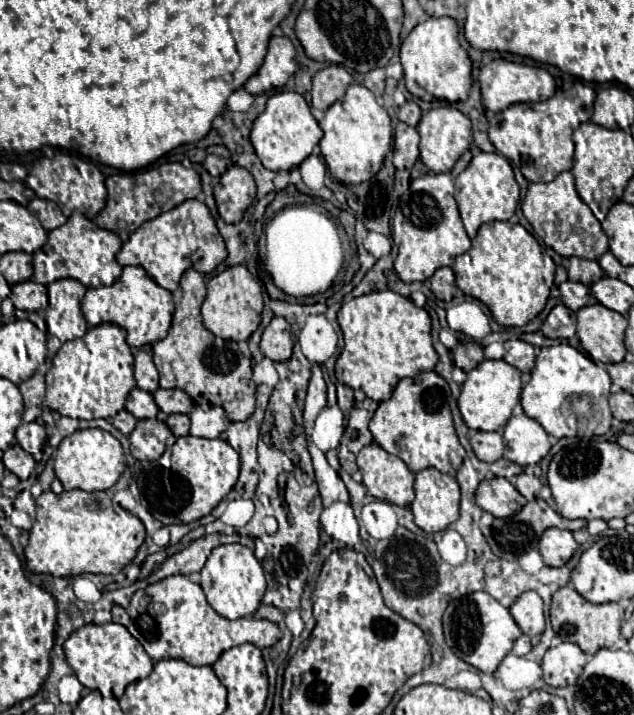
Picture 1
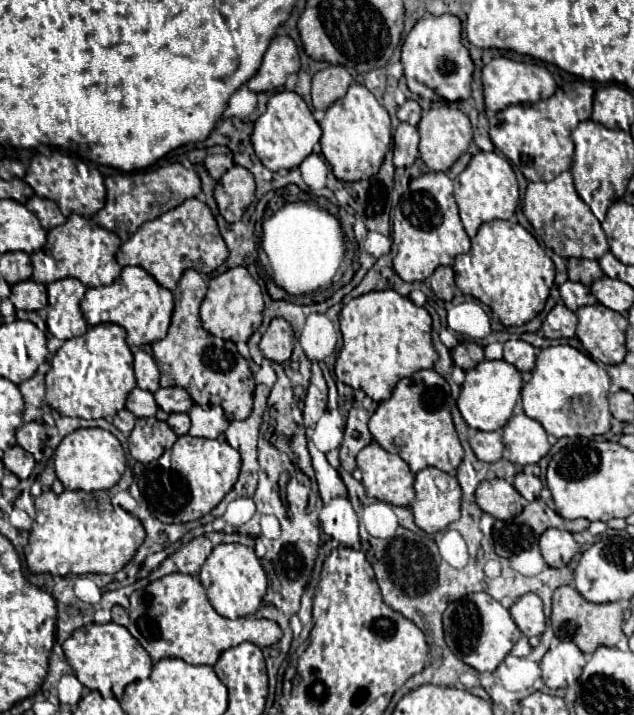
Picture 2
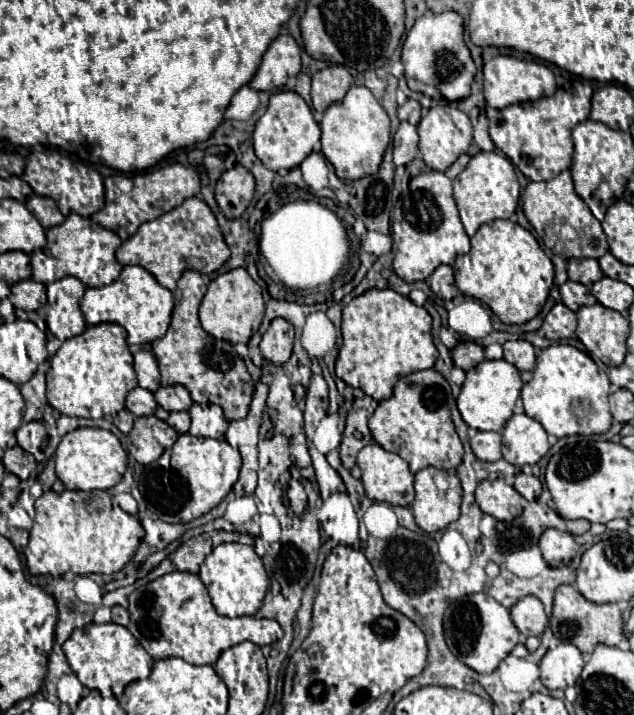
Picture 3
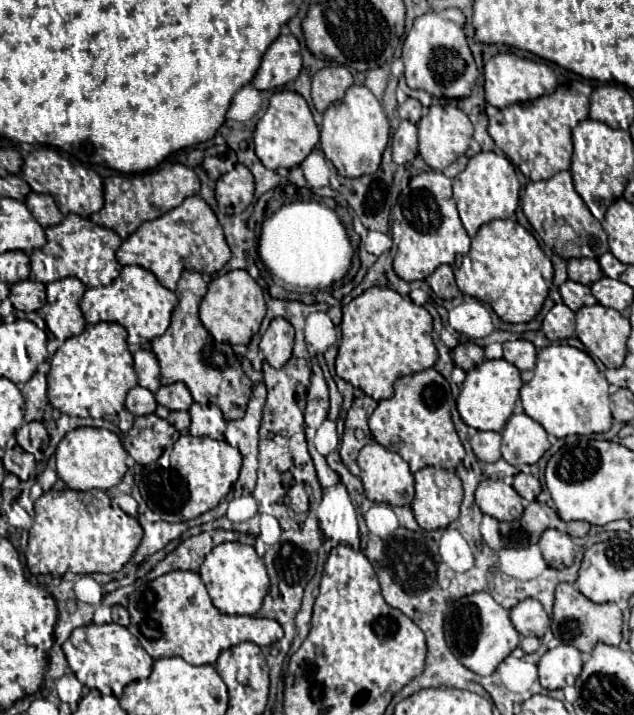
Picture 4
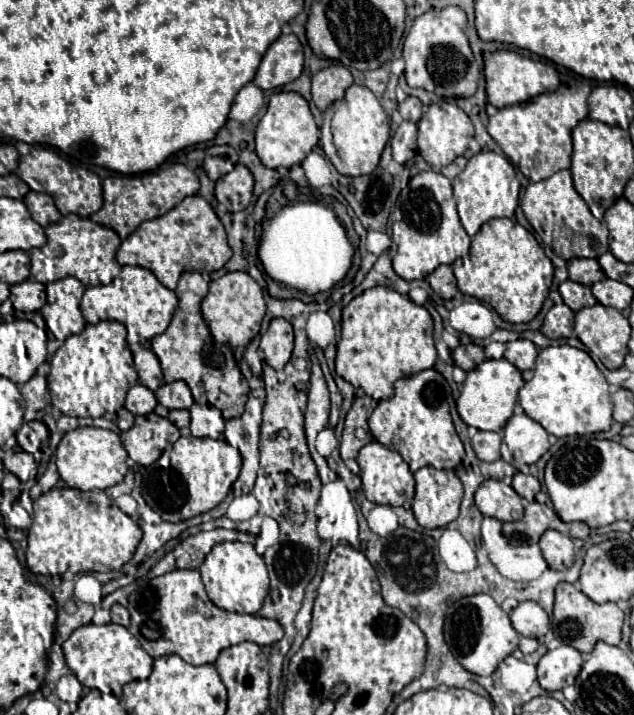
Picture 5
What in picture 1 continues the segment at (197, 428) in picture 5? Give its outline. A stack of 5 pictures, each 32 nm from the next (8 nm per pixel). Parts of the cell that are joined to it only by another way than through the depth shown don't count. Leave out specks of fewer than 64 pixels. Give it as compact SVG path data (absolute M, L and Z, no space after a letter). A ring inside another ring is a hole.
M194 406L194 410L190 412L190 434L192 436L202 436L202 438L218 438L230 424L226 412L220 406L210 406L210 408L202 408L202 406Z

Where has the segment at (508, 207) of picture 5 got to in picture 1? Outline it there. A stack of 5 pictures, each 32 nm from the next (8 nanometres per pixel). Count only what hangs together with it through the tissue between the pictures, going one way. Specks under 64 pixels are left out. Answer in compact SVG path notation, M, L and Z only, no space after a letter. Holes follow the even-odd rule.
M478 152L468 164L468 168L456 176L454 184L456 184L454 198L458 202L458 210L470 238L476 236L480 224L494 220L510 220L516 212L520 200L520 188L514 178L514 170L510 162L502 154Z

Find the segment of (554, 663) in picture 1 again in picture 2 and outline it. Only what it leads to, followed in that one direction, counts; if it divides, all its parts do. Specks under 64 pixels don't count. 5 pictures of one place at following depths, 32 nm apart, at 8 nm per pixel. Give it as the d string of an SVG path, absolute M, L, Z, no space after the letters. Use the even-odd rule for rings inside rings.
M562 642L550 648L542 662L542 680L548 688L568 688L574 686L582 668L586 664L584 654L572 642Z

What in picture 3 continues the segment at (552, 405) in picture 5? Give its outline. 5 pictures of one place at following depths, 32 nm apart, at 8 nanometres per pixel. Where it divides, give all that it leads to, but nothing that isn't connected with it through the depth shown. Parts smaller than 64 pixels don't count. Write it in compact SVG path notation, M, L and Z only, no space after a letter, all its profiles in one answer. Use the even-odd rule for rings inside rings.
M570 344L548 346L538 352L534 378L522 386L524 412L538 420L548 434L564 436L592 436L610 430L612 414L608 410L610 380L596 362Z

